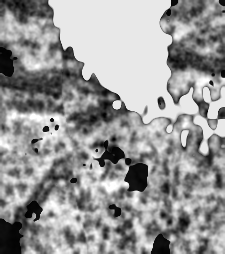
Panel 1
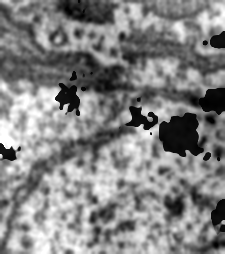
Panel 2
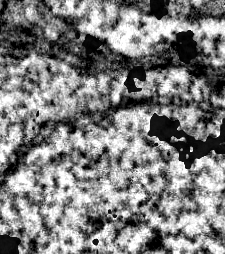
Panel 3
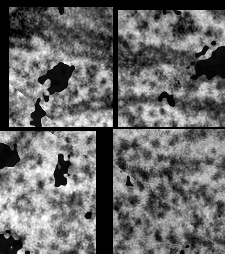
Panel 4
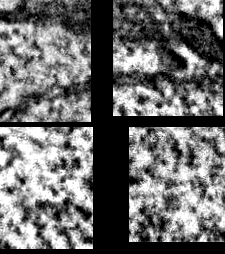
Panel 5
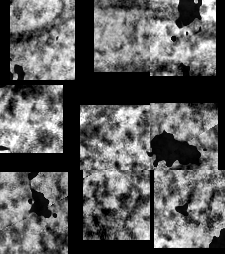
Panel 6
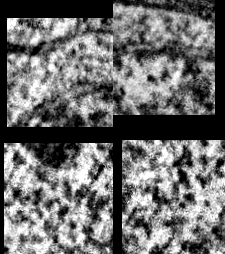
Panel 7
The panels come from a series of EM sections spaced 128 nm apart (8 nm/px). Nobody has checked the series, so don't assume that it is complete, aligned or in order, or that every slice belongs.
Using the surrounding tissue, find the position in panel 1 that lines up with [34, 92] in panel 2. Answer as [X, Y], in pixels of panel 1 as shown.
[32, 94]

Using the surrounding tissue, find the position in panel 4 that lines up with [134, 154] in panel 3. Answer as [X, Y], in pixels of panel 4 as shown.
[124, 148]

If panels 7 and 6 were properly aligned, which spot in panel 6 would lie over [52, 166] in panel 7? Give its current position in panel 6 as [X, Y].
[22, 142]

